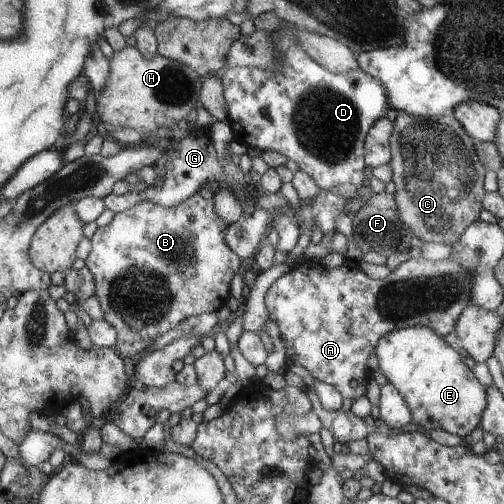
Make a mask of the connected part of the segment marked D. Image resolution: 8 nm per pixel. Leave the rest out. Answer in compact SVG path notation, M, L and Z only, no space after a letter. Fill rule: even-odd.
M282 26L272 32L272 44L280 52L280 70L270 72L266 68L227 68L220 73L223 95L228 114L228 124L233 140L245 144L249 150L264 152L274 150L294 160L299 170L309 174L320 190L332 190L346 200L360 198L363 194L366 164L364 164L364 138L372 124L388 112L387 88L370 74L364 74L360 67L346 74L332 74L318 64L310 54L304 52L292 28Z

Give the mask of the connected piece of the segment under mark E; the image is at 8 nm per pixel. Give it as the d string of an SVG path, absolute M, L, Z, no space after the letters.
M419 326L396 329L380 339L376 352L380 370L404 397L412 422L420 429L440 429L466 437L479 426L480 416L486 408L486 387L442 336Z

